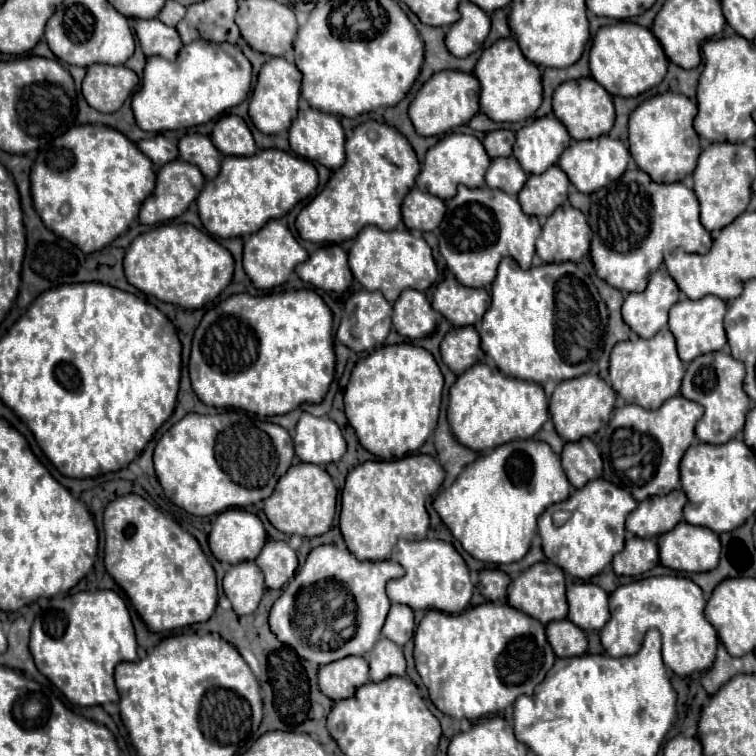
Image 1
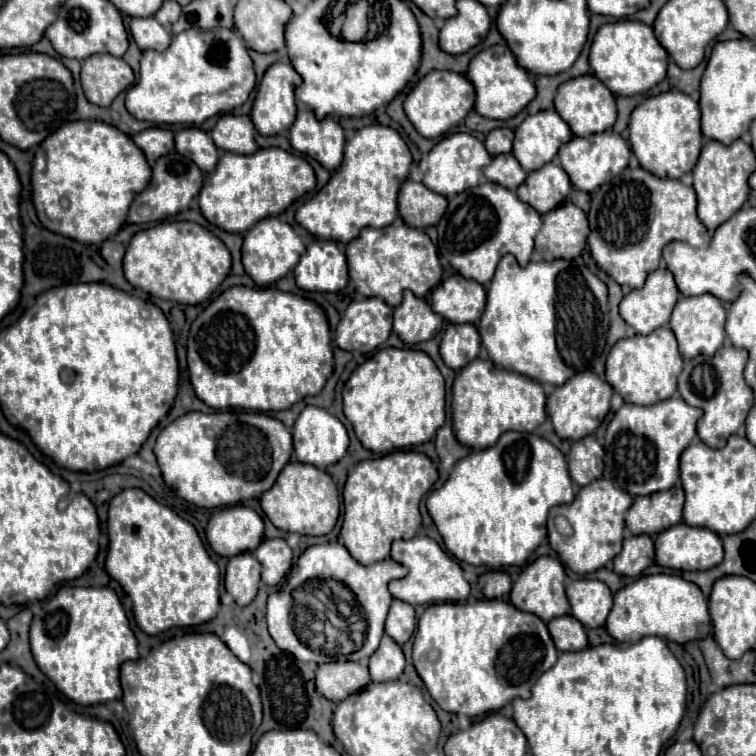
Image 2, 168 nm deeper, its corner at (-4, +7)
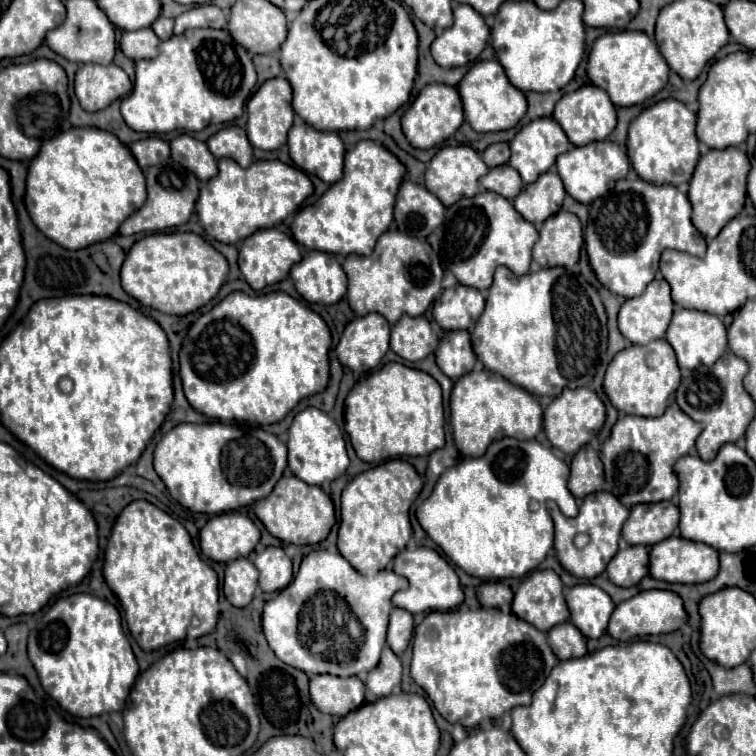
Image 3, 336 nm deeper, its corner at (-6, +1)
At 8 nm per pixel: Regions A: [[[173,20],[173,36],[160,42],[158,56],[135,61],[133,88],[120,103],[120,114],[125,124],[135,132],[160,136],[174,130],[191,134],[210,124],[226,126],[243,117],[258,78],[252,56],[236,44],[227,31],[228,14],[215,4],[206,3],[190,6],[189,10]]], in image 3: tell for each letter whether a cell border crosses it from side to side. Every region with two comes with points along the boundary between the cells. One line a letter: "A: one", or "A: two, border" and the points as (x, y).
A: two, border (226, 29), (190, 28), (182, 33), (173, 35)

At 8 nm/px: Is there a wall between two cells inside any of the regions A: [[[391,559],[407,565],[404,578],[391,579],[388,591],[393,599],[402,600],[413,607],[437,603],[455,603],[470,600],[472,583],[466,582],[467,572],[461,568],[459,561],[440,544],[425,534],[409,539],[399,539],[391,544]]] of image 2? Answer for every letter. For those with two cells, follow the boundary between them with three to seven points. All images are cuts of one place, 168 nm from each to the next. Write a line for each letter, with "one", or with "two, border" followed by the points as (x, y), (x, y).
A: one

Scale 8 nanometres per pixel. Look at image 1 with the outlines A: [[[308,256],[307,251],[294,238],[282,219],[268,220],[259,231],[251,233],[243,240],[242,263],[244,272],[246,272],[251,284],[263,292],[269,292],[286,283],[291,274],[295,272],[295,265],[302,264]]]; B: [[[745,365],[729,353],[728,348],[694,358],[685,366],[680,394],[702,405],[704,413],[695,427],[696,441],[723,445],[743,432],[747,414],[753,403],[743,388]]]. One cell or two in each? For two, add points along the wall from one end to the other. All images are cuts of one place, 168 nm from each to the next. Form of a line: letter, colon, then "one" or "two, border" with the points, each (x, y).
A: one
B: one

